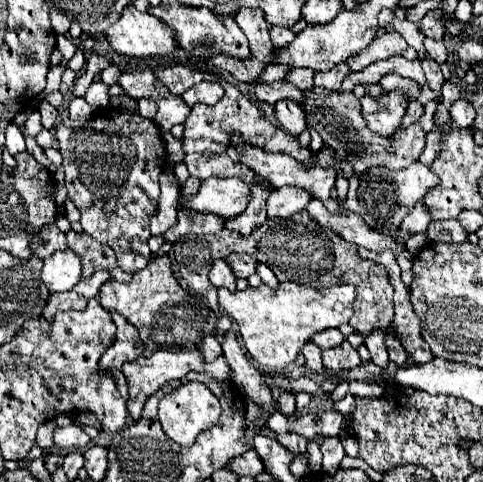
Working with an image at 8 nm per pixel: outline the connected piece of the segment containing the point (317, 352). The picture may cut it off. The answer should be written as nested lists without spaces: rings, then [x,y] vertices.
[[[307,341],[305,343],[303,355],[305,355],[305,363],[307,363],[307,367],[311,371],[317,371],[319,373],[319,369],[323,369],[323,365],[321,365],[321,349],[313,341]]]

